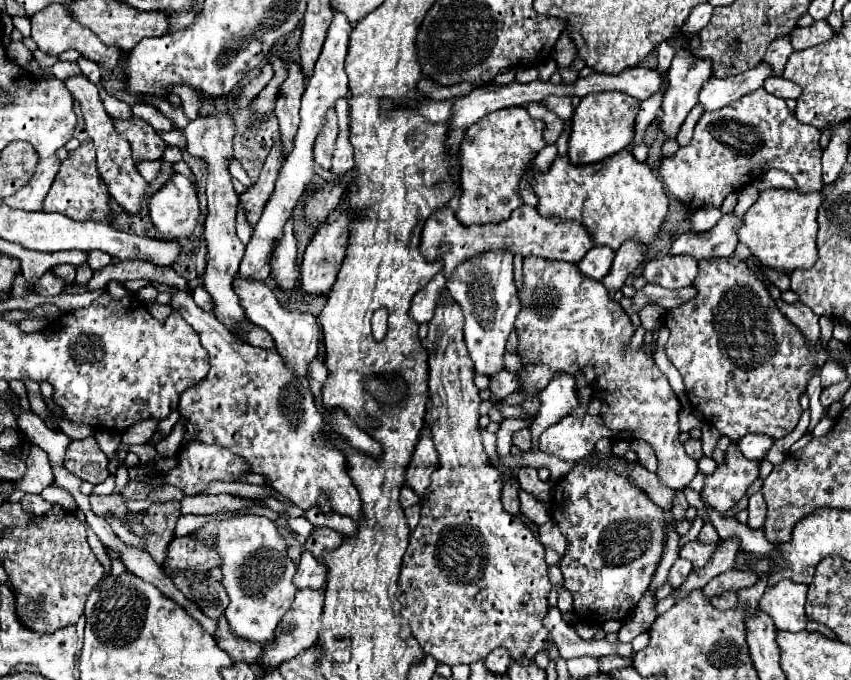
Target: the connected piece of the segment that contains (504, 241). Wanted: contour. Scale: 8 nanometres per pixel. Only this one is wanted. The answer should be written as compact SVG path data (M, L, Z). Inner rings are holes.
M527 204L517 208L517 212L513 212L513 216L509 216L509 220L503 220L501 224L485 224L485 228L481 228L479 224L465 226L465 224L461 224L461 220L457 220L457 216L453 214L453 210L449 206L439 208L427 218L423 232L421 232L421 244L419 244L421 254L429 262L437 260L437 256L443 256L443 270L445 270L447 278L463 262L471 260L473 256L491 252L491 250L493 252L509 250L511 254L521 254L523 258L539 256L539 258L549 258L549 260L577 262L577 260L581 260L581 256L585 256L585 252L589 248L593 248L593 242L581 224L555 222L555 220L541 218L537 214L537 210Z

